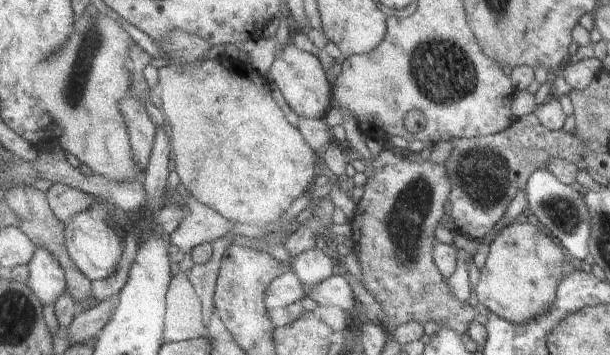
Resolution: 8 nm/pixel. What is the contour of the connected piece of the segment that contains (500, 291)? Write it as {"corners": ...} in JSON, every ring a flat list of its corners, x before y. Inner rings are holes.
{"corners":[[534,221,504,227,488,245,488,254,475,286,477,300,498,318,526,325,548,314,559,284,570,273,570,252,552,233]]}

